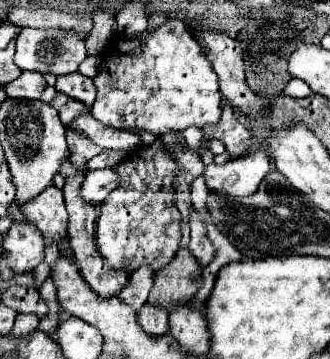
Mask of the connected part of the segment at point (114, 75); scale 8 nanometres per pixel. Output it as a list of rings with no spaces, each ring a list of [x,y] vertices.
[[[168,19],[154,31],[142,31],[138,35],[116,37],[100,55],[100,71],[94,77],[98,89],[96,101],[90,113],[108,127],[114,129],[142,129],[154,135],[164,135],[168,131],[180,131],[190,125],[204,127],[208,123],[218,123],[220,119],[220,89],[216,73],[212,71],[206,55],[194,43],[192,31],[180,19]]]

